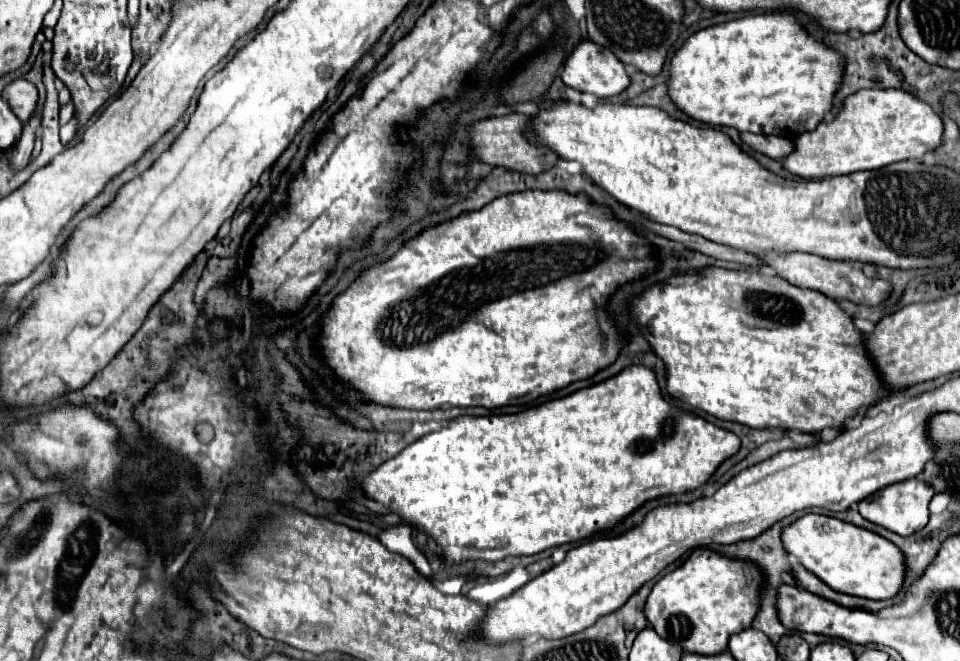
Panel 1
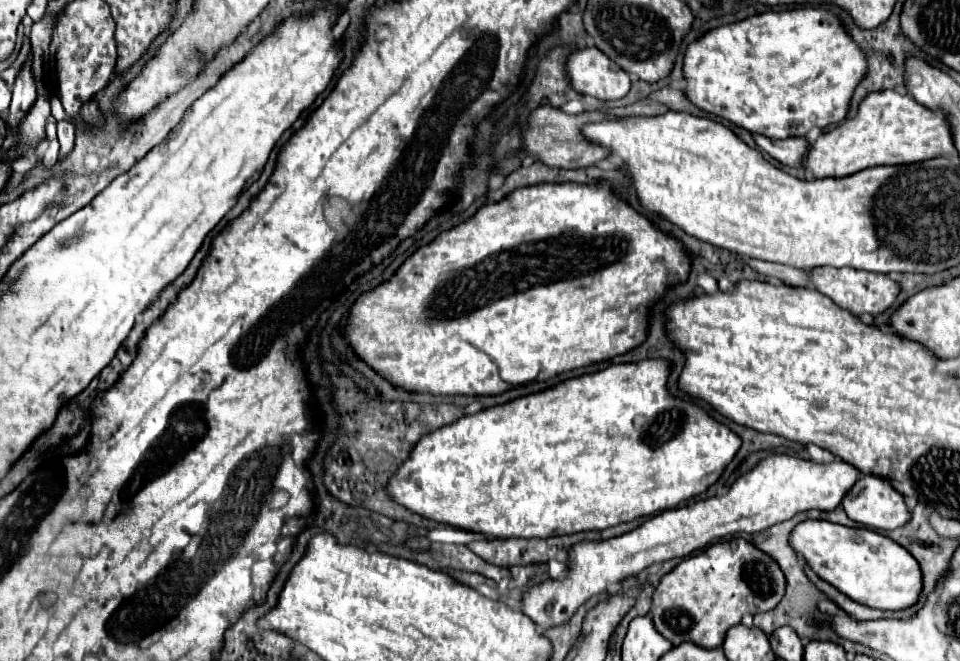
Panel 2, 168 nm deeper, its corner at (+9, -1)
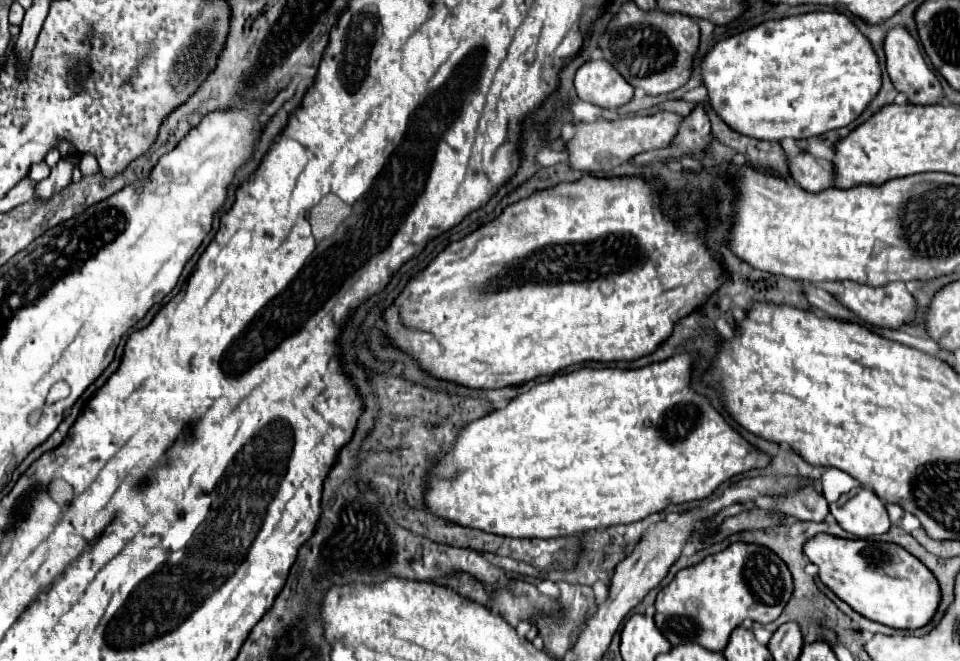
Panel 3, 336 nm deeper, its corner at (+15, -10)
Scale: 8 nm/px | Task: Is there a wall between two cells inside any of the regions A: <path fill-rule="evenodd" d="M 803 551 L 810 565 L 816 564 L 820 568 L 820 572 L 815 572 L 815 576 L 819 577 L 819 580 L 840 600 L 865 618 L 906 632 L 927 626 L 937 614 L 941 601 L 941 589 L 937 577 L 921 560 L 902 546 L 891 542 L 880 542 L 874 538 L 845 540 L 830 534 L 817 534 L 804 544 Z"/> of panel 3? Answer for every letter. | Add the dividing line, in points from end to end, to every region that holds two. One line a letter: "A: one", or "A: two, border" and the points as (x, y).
A: one

